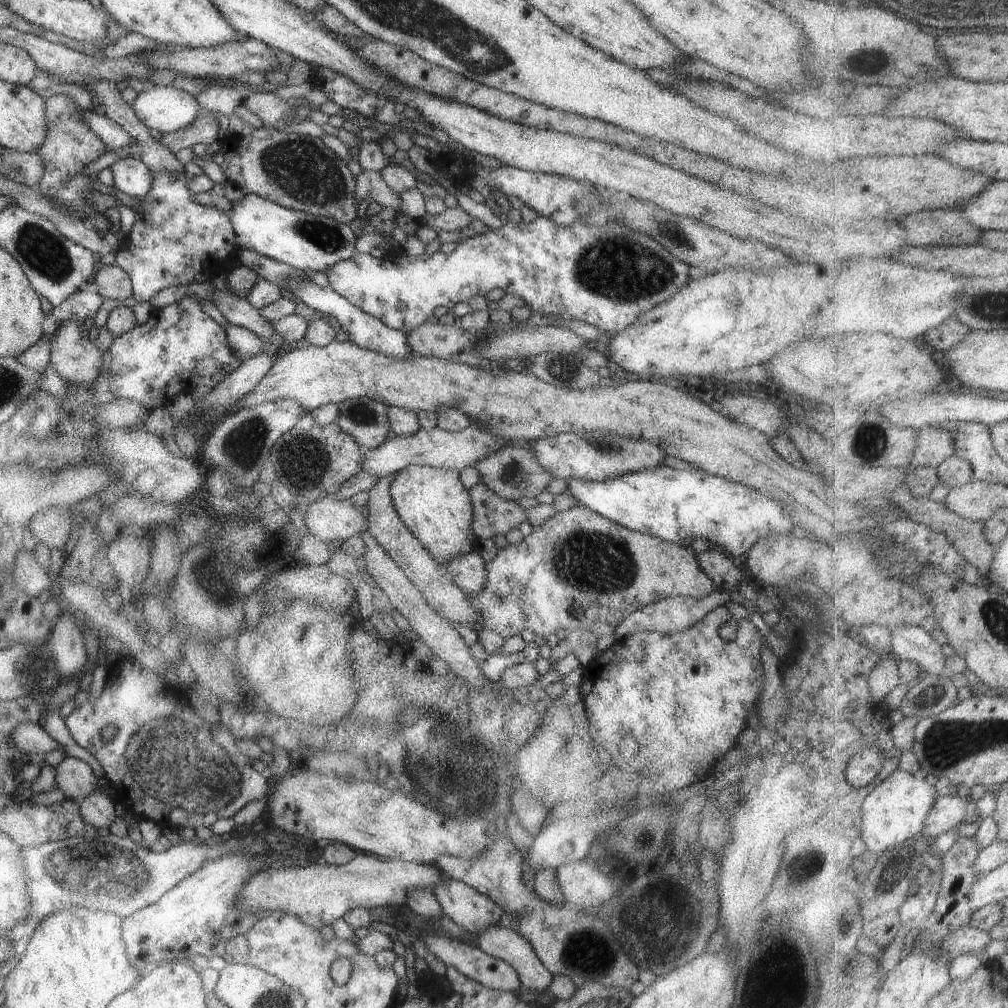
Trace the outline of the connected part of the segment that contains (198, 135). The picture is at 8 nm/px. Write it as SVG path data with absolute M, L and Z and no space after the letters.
M211 110L201 112L185 128L181 128L177 132L161 135L157 144L161 144L161 146L169 148L171 152L177 153L180 149L191 147L196 143L203 143L205 145L213 143L219 134L218 128L220 127L218 119L214 117L213 113Z

